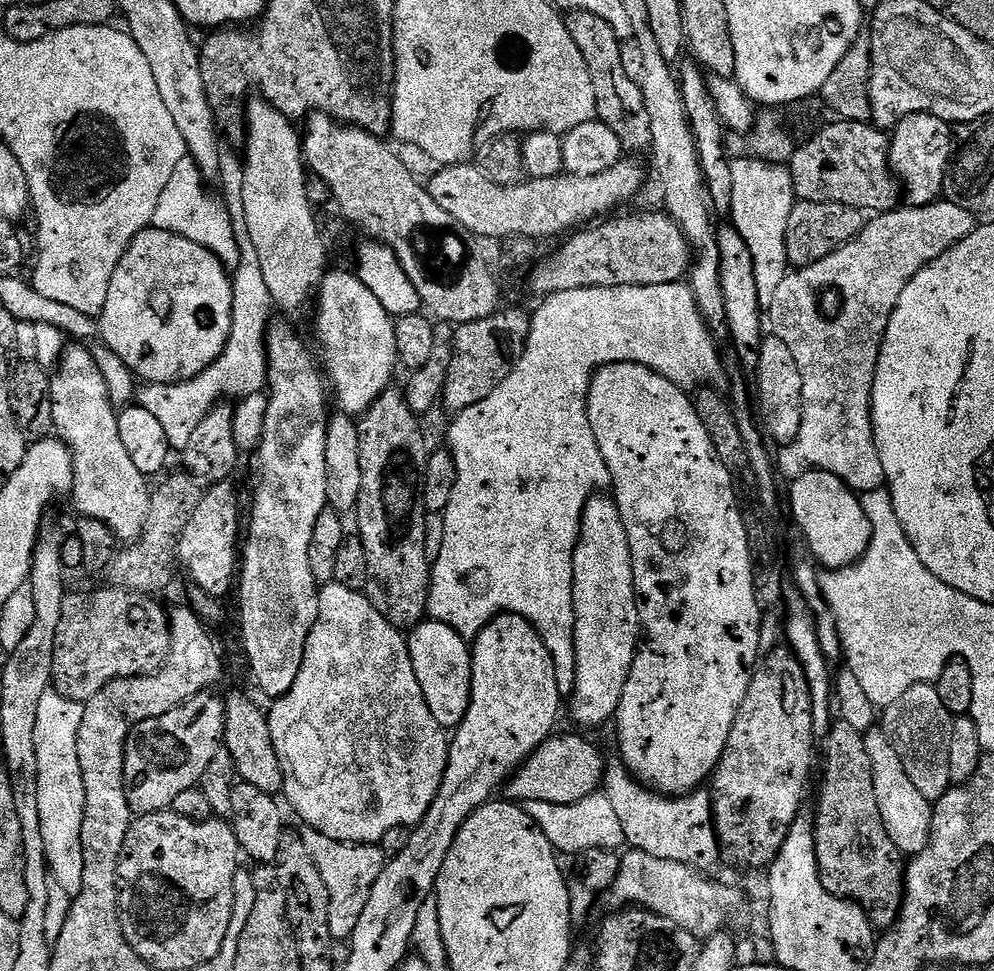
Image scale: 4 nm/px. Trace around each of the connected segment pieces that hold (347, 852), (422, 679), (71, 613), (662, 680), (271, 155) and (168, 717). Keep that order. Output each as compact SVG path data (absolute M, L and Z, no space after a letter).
M305 827L299 835L302 842L306 842L306 850L310 850L310 858L314 858L322 874L322 882L326 882L326 890L330 894L328 925L333 941L347 941L354 934L354 926L358 926L358 918L362 918L362 910L366 910L366 902L370 902L370 890L386 863L385 854L377 845L347 844L326 838L326 834L310 827Z
M431 618L411 629L406 636L410 650L410 662L414 666L414 674L418 674L418 686L422 686L422 694L426 698L426 706L430 706L430 714L445 730L454 730L462 722L466 710L470 706L472 693L472 650L469 641L465 640L450 626Z
M111 586L98 589L93 596L65 595L62 602L62 622L58 622L58 638L54 642L54 666L52 667L52 688L54 691L66 698L70 698L74 702L84 704L90 698L94 698L94 694L98 694L98 690L102 690L110 682L121 680L122 678L130 678L131 676L151 676L159 672L168 660L168 655L172 649L172 625L166 608L164 612L163 606L156 600L159 599L143 592L131 592L125 588L114 588Z
M631 362L608 364L604 368L597 368L592 376L592 385L588 391L588 417L590 430L594 430L594 438L598 438L602 458L608 467L610 488L613 488L611 491L622 514L626 534L630 538L636 602L640 606L640 626L644 639L636 650L636 657L614 717L616 736L620 739L618 751L628 771L640 783L651 786L665 796L682 796L697 791L703 785L700 783L704 779L705 783L713 775L716 764L722 758L722 750L726 750L726 742L730 738L738 706L742 706L742 698L746 698L746 690L752 681L753 671L762 656L759 648L761 613L758 602L755 601L755 580L752 577L752 559L748 549L748 528L746 523L744 524L744 516L740 513L739 506L736 505L736 488L732 485L733 473L724 468L716 457L714 446L710 442L710 434L706 434L706 426L702 426L702 418L698 418L693 397L685 389L662 378L662 374L650 370L646 364L631 364Z
M252 98L247 101L246 143L242 148L246 226L262 262L262 274L266 277L272 303L284 312L300 312L307 304L309 307L326 271L326 245L319 236L313 210L306 198L309 177L302 155L302 136L292 124L293 121L268 100Z
M211 691L199 692L197 696L192 696L189 700L180 701L179 706L174 710L170 710L161 716L155 716L149 720L144 720L140 724L131 725L128 741L124 743L124 785L126 786L126 802L132 807L133 813L145 816L151 812L166 812L171 809L174 798L178 798L178 794L182 794L186 790L197 787L199 785L202 774L206 774L206 766L210 766L210 762L214 758L214 754L218 754L218 750L222 747L226 740L226 704L223 699L212 696Z

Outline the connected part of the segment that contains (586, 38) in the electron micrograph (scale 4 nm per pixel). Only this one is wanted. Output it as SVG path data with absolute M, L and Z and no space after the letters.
M568 12L564 16L564 21L566 22L566 30L570 30L570 38L574 38L574 46L578 46L578 50L582 50L582 58L586 58L586 66L590 70L590 82L594 82L594 98L596 99L598 119L606 126L610 126L614 130L614 134L618 134L625 153L640 154L636 152L642 151L643 148L644 151L651 149L650 114L646 114L644 95L640 89L639 79L633 73L631 76L627 66L624 65L624 52L620 49L622 37L616 33L614 26L610 26L610 22L598 18L598 14Z

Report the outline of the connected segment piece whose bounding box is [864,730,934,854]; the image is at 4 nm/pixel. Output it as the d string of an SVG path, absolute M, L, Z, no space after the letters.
M883 730L864 733L864 741L866 754L870 757L870 770L874 774L878 810L882 814L886 834L890 834L890 842L894 842L894 846L898 846L898 850L905 854L921 852L930 838L933 801L922 798L922 794L914 787L914 782L910 782L910 774L906 774L906 766L902 766L902 758L898 758L894 742L890 742Z

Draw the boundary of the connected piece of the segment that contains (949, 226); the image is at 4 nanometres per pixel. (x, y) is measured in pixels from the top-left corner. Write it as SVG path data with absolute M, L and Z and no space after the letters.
M943 198L937 200L935 204L900 206L891 212L873 215L865 223L862 231L849 244L844 244L834 254L822 258L822 262L814 262L814 266L789 271L782 286L774 293L773 304L770 307L770 313L772 313L770 328L775 335L782 338L782 342L786 342L786 346L790 346L790 351L794 353L794 362L798 362L798 371L802 374L802 430L800 431L798 449L800 448L805 462L808 463L805 465L842 478L842 482L846 482L846 486L857 494L873 492L885 487L882 458L878 458L878 446L872 429L872 391L878 370L878 354L882 350L884 331L890 322L890 314L894 314L894 306L898 306L898 298L902 294L902 290L906 290L906 286L910 286L910 278L914 278L914 274L918 274L918 270L922 270L930 262L934 262L934 258L944 254L950 246L962 242L962 238L969 236L977 227L978 221L972 217L970 210L962 210L962 206L954 206L954 202Z

